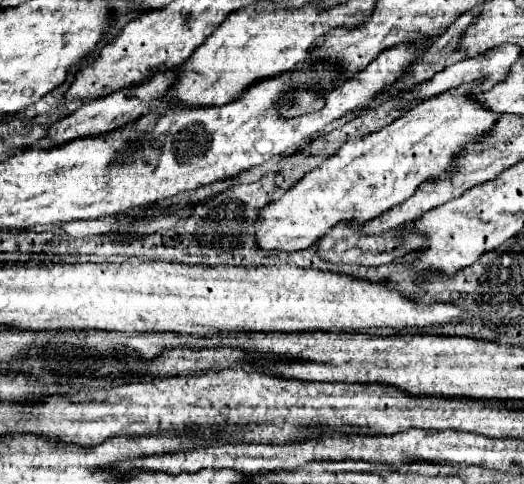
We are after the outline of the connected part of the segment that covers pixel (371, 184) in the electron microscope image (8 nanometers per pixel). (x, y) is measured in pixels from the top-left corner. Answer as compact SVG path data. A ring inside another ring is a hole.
M468 87L446 91L412 107L404 117L370 133L362 139L350 139L324 163L308 171L282 197L270 201L256 221L256 243L270 251L302 251L320 239L340 221L362 225L394 205L408 199L424 179L438 179L450 171L454 155L490 131L498 119L466 95Z

